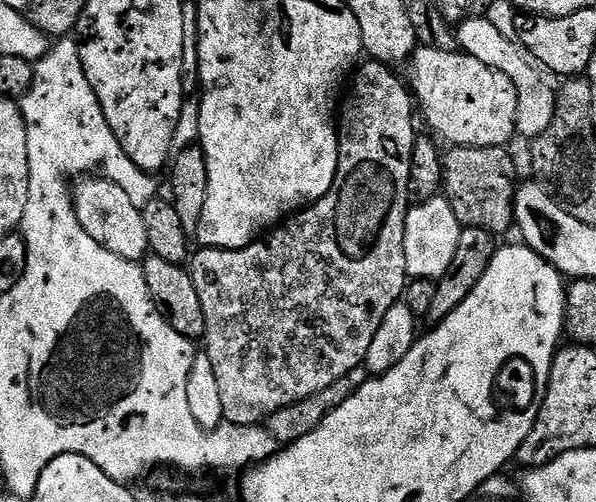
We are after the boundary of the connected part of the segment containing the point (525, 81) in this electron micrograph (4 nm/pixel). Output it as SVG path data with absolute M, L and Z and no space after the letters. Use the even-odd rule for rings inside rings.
M476 18L465 20L456 29L455 35L462 49L468 50L488 68L502 72L506 81L516 89L519 99L517 132L520 135L530 136L530 138L542 136L555 122L557 96L554 91L549 92L548 86L537 74L538 69L534 64L532 54L514 37L512 40L499 25L492 24L489 20L476 20Z

